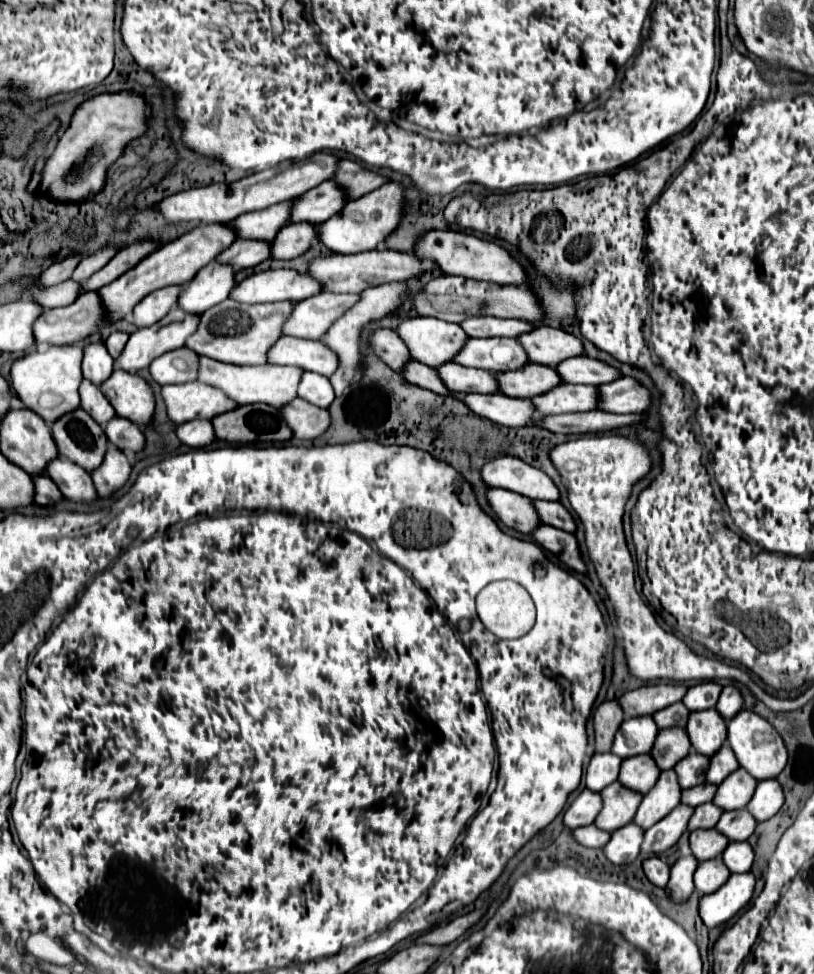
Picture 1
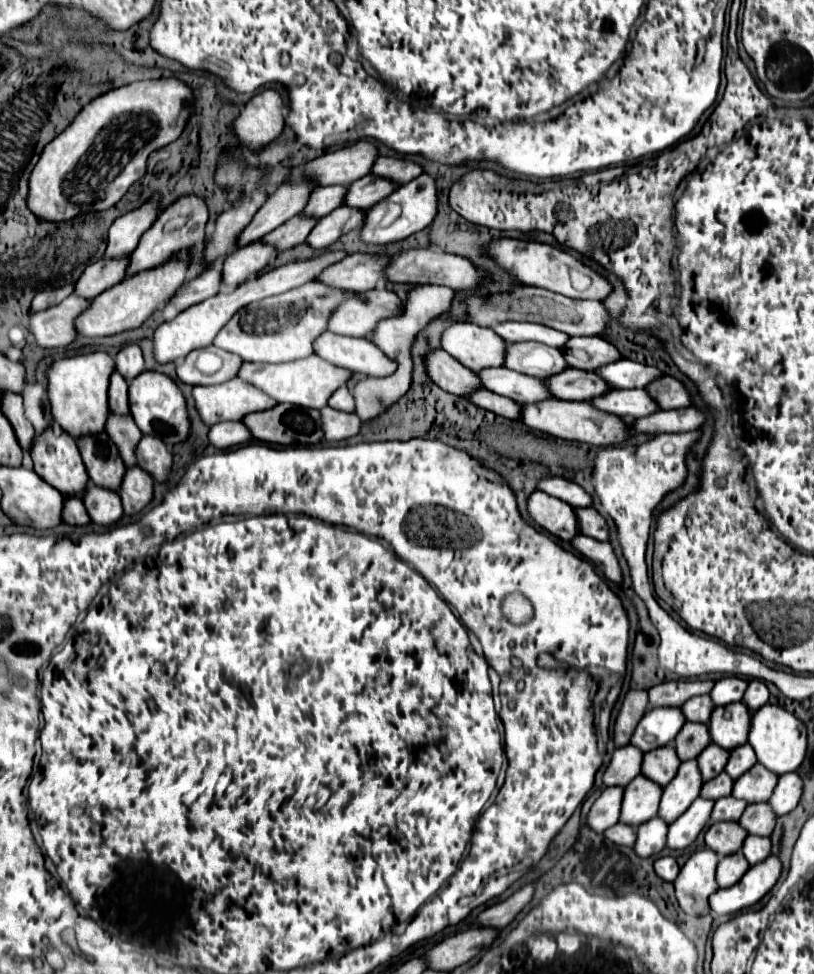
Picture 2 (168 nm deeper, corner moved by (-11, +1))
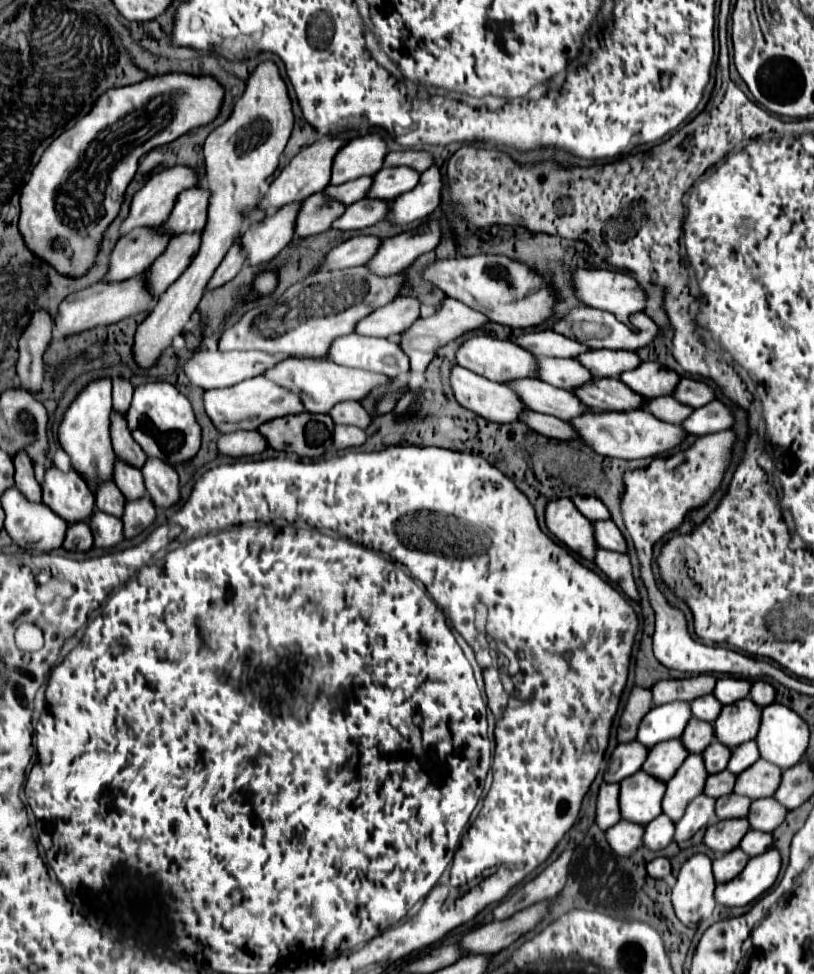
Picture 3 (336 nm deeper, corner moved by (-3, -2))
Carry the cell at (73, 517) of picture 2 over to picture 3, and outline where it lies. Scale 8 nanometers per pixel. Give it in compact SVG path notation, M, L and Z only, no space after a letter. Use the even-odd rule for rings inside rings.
M76 522L68 526L66 530L66 540L64 540L64 550L68 552L88 552L92 548L92 532L86 522Z

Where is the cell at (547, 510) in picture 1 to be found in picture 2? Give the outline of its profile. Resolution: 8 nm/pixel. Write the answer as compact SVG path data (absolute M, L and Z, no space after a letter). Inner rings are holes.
M590 507L586 509L576 509L576 519L578 519L578 529L580 533L598 539L598 541L608 541L608 527L606 521Z

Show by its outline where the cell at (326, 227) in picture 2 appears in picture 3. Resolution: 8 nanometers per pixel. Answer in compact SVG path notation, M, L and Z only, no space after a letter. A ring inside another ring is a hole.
M364 198L360 202L354 202L346 208L346 212L332 224L332 228L338 230L362 230L368 226L374 226L382 222L390 212L388 200L378 198Z

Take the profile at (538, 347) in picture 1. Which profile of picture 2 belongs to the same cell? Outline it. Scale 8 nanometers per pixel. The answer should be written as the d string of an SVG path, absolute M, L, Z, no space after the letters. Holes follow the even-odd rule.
M570 337L560 351L570 367L588 371L596 371L596 367L614 363L620 357L618 349L602 337Z

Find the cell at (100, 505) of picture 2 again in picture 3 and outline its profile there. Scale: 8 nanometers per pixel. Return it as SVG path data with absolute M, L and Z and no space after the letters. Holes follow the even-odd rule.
M96 510L92 514L92 518L88 520L88 526L94 534L94 546L96 548L114 548L116 544L120 544L124 540L122 520L108 516L100 510Z

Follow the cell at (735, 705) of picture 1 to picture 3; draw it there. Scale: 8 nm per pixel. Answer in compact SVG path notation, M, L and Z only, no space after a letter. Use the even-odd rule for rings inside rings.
M758 680L758 682L754 682L754 686L750 690L750 698L756 702L756 706L764 708L764 706L768 706L768 704L774 702L776 690L774 690L772 684L768 684L764 680Z

